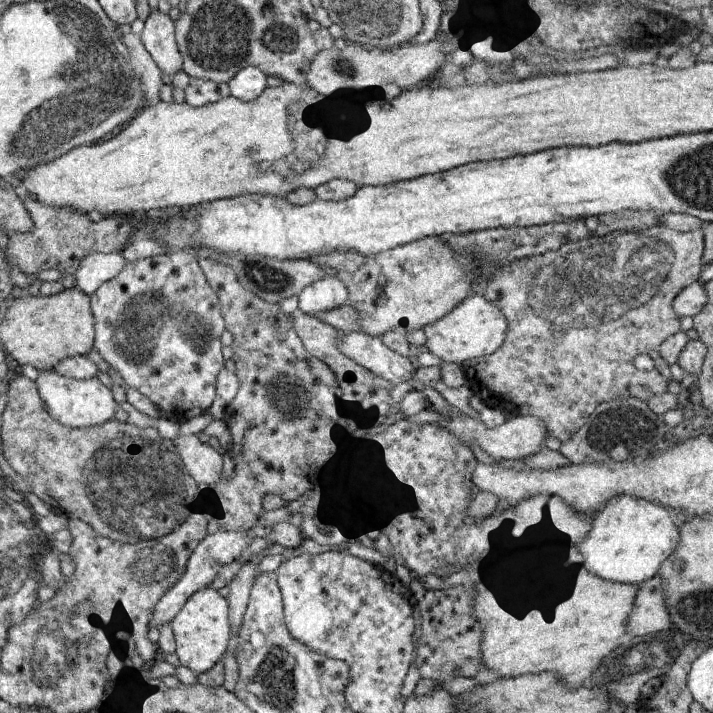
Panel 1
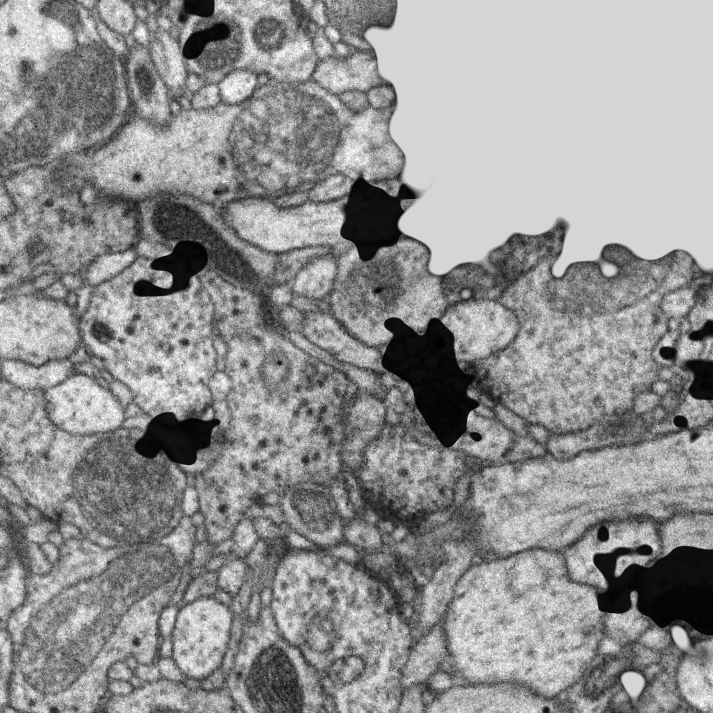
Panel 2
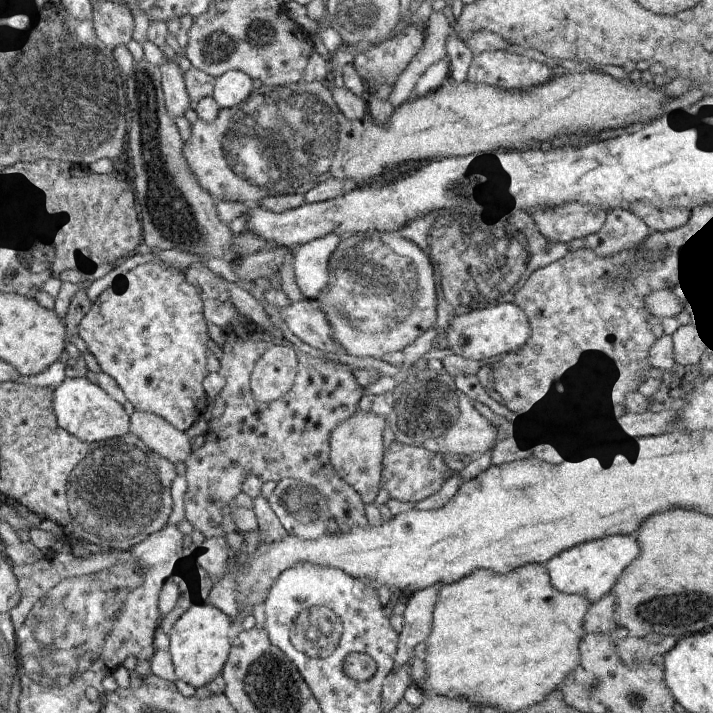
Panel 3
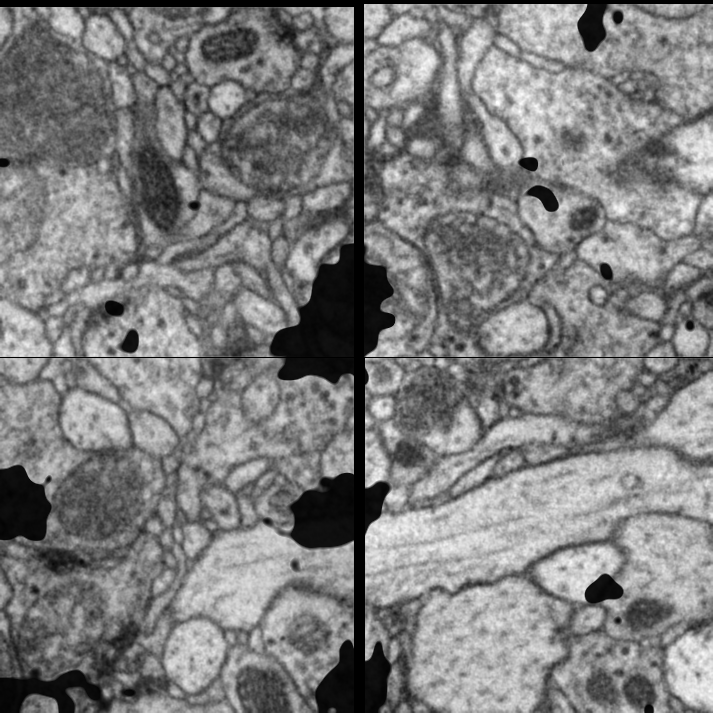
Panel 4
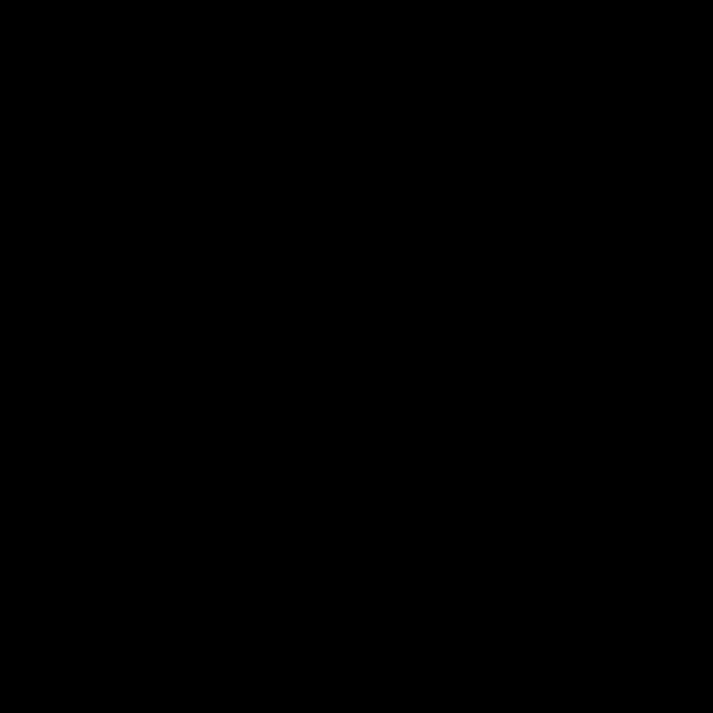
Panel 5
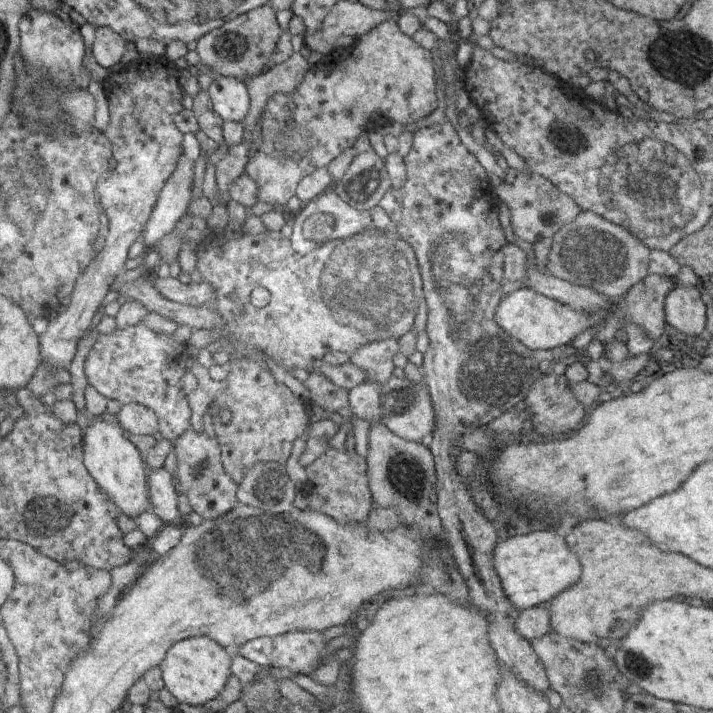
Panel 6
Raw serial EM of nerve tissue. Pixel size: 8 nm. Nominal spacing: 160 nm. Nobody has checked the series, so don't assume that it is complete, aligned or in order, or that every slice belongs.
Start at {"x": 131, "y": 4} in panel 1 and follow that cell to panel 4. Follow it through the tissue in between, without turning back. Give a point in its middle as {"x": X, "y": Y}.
{"x": 103, "y": 37}

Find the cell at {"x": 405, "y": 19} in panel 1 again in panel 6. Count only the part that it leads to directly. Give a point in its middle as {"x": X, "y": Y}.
{"x": 350, "y": 19}

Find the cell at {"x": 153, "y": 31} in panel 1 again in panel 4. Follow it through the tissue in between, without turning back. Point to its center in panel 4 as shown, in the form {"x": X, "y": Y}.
{"x": 172, "y": 121}

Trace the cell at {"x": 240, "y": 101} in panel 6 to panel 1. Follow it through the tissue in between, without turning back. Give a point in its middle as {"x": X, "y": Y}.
{"x": 248, "y": 84}

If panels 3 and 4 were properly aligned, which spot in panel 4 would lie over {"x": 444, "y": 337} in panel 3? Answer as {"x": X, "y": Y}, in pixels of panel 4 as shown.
{"x": 451, "y": 340}

